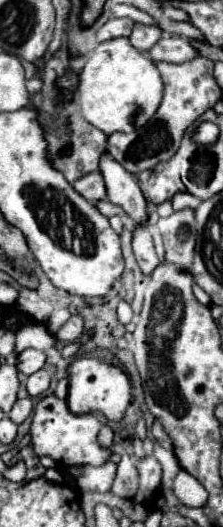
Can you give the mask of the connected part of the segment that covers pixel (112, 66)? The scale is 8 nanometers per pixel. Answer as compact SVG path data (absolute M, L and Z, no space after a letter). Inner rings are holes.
M119 37L97 45L81 69L77 95L79 109L91 125L107 135L115 131L129 133L143 127L155 115L163 99L163 83L155 63L135 49L127 37Z

